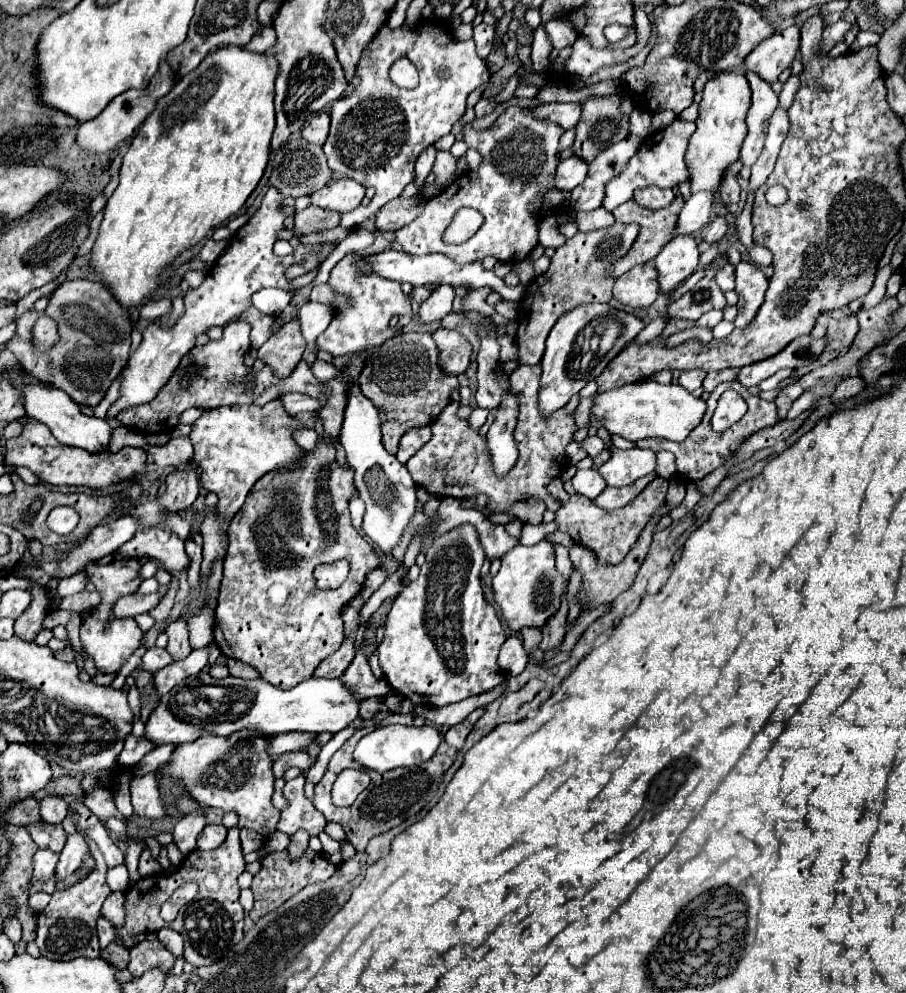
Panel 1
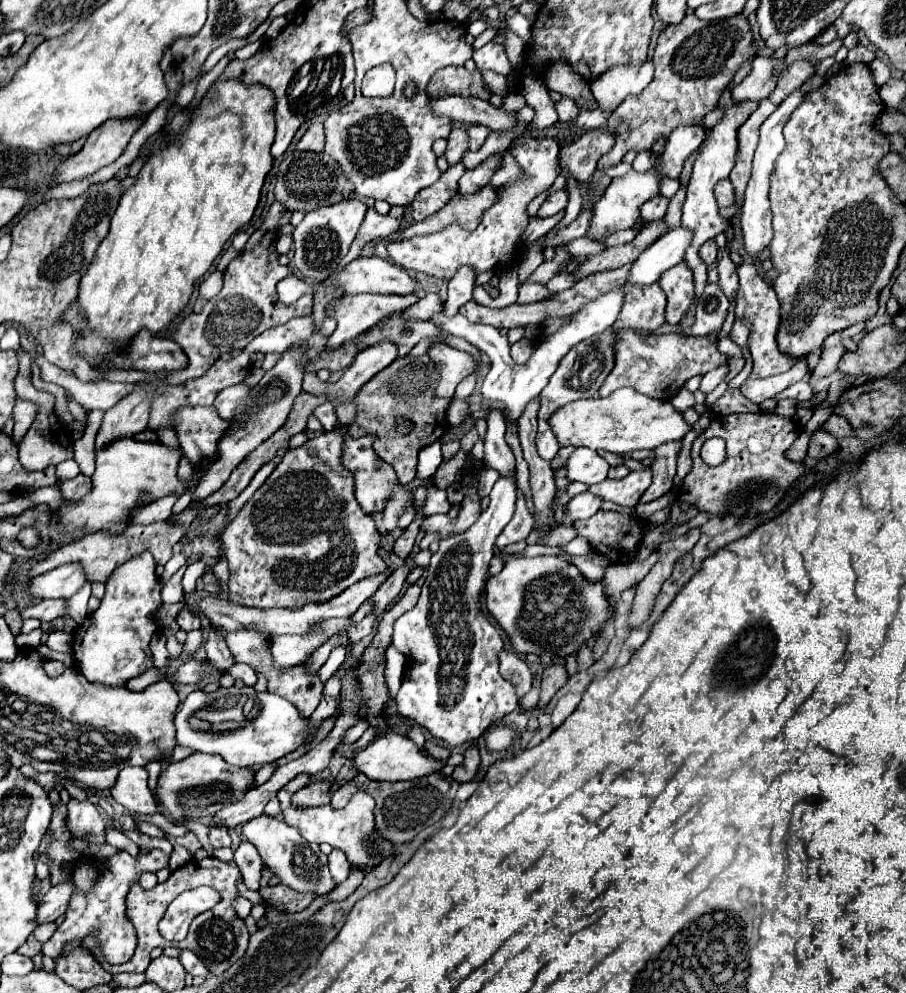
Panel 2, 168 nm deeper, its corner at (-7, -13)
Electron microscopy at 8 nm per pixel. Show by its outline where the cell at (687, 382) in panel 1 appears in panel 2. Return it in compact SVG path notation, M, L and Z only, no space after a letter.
M720 365L720 367L716 367L716 369L712 369L712 371L708 371L706 375L704 375L704 379L702 379L702 383L700 383L700 389L704 389L704 393L710 393L712 389L716 389L722 381L724 381L724 377L728 375L728 365Z

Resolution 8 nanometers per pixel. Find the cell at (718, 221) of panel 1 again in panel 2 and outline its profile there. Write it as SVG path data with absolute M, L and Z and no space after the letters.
M708 239L708 241L700 247L700 259L702 259L706 265L712 265L712 263L718 259L718 247L716 247L714 239Z

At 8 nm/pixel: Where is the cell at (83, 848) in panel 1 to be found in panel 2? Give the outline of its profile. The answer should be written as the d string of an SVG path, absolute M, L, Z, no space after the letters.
M60 883L60 885L52 887L42 897L42 901L38 901L36 921L50 923L50 921L56 921L58 917L62 917L66 911L66 905L70 901L70 893L72 893L72 883Z

